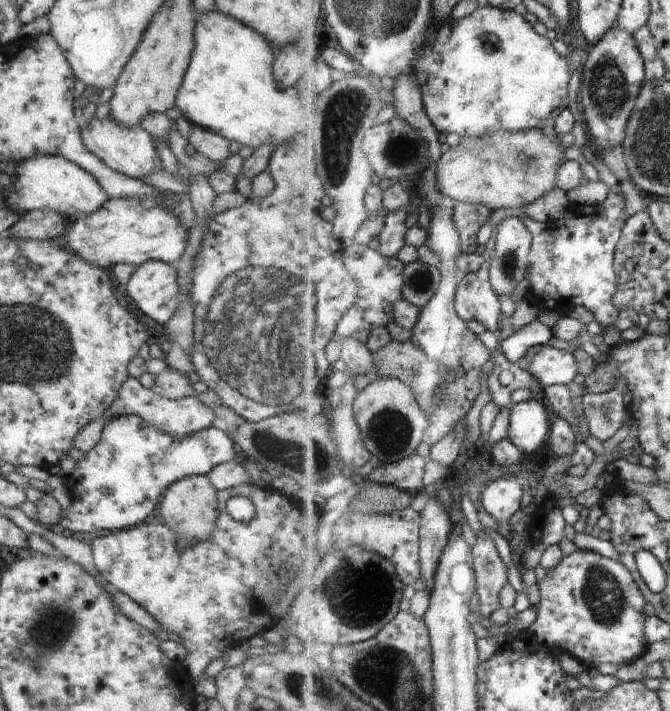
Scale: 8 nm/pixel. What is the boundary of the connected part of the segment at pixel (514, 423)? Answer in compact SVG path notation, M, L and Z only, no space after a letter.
M531 399L513 405L509 437L522 452L528 456L540 452L552 432L550 410L544 402Z

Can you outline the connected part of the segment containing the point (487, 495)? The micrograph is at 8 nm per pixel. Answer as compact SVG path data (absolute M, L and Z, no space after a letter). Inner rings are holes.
M513 476L495 479L482 494L483 507L498 522L498 532L506 537L514 531L510 520L522 510L524 494L524 486Z

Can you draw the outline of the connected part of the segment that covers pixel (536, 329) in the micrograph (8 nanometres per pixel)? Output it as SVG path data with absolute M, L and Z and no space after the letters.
M536 319L502 341L500 346L506 356L511 358L514 364L518 364L528 354L528 350L548 344L552 338L554 338L552 327Z

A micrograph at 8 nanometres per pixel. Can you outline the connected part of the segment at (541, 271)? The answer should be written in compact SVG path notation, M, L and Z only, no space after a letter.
M617 183L604 204L571 205L564 218L543 223L527 216L523 221L534 235L534 244L528 260L528 279L531 289L528 300L541 308L564 310L578 304L591 311L603 333L618 330L616 320L622 316L614 302L619 276L615 266L617 246L627 222L626 196Z

